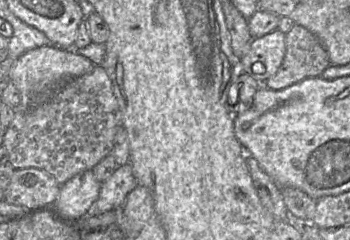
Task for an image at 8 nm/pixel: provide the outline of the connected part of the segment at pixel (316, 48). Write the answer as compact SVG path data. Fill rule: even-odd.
M294 24L285 35L284 60L264 86L282 90L307 78L319 77L331 65L321 41L300 25Z

